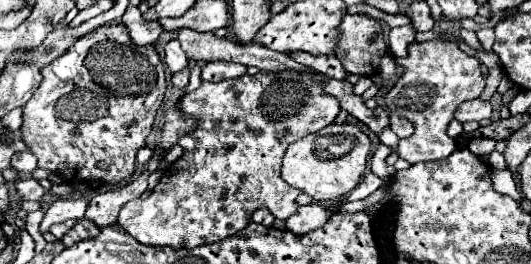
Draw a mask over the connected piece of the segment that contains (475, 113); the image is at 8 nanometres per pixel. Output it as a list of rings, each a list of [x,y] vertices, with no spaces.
[[[476,98],[476,100],[460,104],[458,110],[456,110],[456,114],[454,114],[454,118],[458,122],[462,122],[462,124],[468,122],[468,120],[480,122],[480,120],[490,118],[490,116],[492,116],[492,104],[486,102],[486,100],[482,100],[482,98]]]

